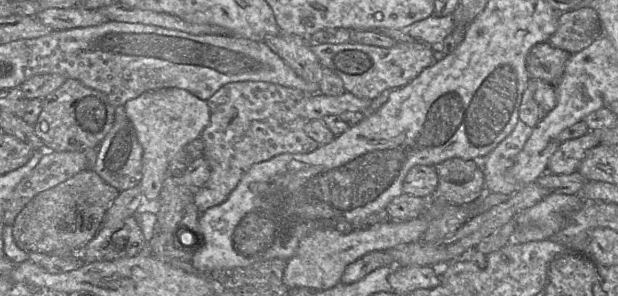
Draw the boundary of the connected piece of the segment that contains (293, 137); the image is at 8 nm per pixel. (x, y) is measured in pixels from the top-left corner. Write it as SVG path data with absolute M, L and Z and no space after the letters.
M243 81L223 86L207 100L211 119L201 137L205 145L204 157L210 165L211 174L208 181L195 192L195 204L201 213L223 203L253 165L284 153L308 154L320 146L305 132L306 123L309 121L305 118L308 96L301 90L274 83Z

